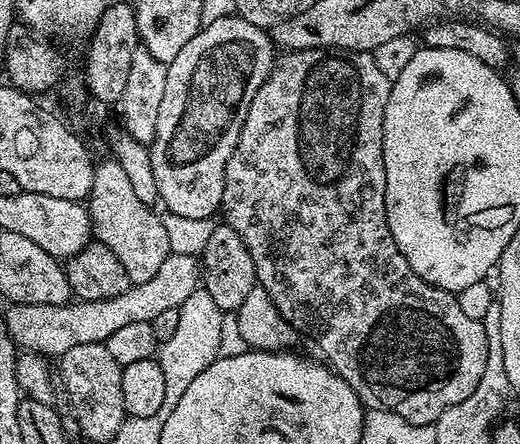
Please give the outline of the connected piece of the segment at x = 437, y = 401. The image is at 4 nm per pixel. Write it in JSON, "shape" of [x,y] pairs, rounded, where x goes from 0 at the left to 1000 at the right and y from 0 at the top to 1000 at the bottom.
{"shape":[[[598,106],[587,115],[558,115],[540,122],[533,131],[527,149],[517,158],[515,176],[508,189],[496,200],[496,209],[488,209],[488,218],[481,227],[481,245],[467,252],[462,295],[450,306],[450,329],[446,333],[446,351],[438,356],[435,372],[435,390],[431,392],[431,423],[427,426],[427,468],[429,500],[448,511],[458,532],[471,545],[473,556],[481,565],[481,577],[488,583],[488,606],[492,608],[492,633],[498,646],[510,655],[519,669],[519,678],[527,678],[527,687],[538,700],[538,709],[560,727],[569,739],[571,748],[592,755],[608,752],[608,773],[615,779],[615,791],[625,800],[629,824],[637,827],[646,842],[656,845],[667,863],[685,878],[692,892],[702,919],[717,926],[756,926],[762,935],[771,935],[775,944],[787,944],[792,953],[831,957],[837,955],[842,939],[850,939],[850,930],[858,930],[858,921],[865,921],[865,912],[881,912],[888,903],[896,903],[896,894],[904,894],[904,885],[912,885],[912,876],[919,876],[919,858],[927,858],[927,831],[935,831],[935,804],[938,802],[938,761],[935,759],[935,741],[929,725],[912,714],[902,714],[888,687],[881,687],[877,664],[871,658],[837,646],[835,642],[812,633],[812,624],[804,624],[804,615],[796,615],[796,606],[788,606],[788,597],[781,588],[775,565],[765,561],[765,552],[758,543],[758,534],[750,525],[750,507],[742,489],[742,444],[746,441],[746,401],[742,399],[742,381],[738,378],[738,239],[746,232],[746,221],[754,207],[756,180],[742,173],[742,164],[733,164],[723,144],[721,122],[713,115],[648,115],[644,110],[625,110],[619,106]]]}

